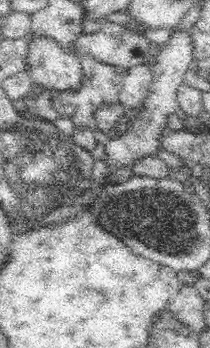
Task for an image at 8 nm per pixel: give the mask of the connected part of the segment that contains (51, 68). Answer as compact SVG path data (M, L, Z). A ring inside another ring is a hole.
M35 37L27 66L32 82L47 90L71 93L83 86L78 56L67 53L53 38Z

